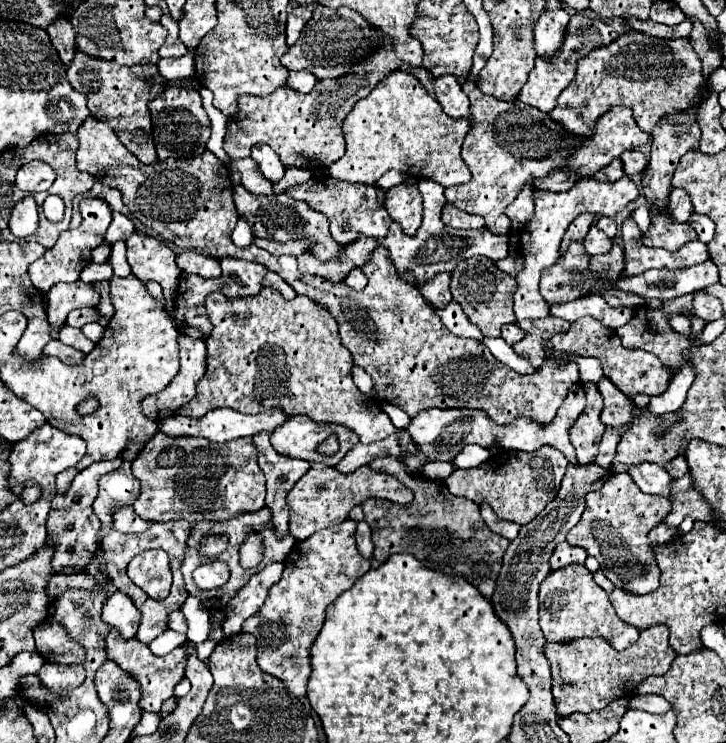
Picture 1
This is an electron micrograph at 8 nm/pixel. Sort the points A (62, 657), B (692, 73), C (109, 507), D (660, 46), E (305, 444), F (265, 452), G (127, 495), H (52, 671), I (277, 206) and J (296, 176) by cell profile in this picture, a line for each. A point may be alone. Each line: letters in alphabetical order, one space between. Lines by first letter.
A
B D
C G
E
F
H
I
J

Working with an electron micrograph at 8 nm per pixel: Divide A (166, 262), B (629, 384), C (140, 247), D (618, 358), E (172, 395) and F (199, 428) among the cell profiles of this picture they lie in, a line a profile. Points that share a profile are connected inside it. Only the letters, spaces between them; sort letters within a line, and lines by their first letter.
A C
B D
E
F

